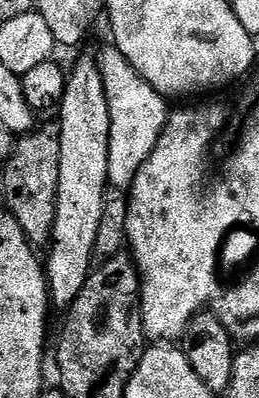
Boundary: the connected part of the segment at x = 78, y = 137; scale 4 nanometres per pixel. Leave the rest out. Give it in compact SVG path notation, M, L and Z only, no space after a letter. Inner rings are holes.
M85 56L73 72L68 73L65 93L59 105L61 129L61 157L59 158L59 190L57 191L57 217L53 239L48 245L49 261L43 267L49 282L49 298L54 309L68 310L75 302L79 290L87 282L95 264L95 238L103 218L105 189L110 187L107 158L111 120L107 96L103 90L103 74L96 59Z

